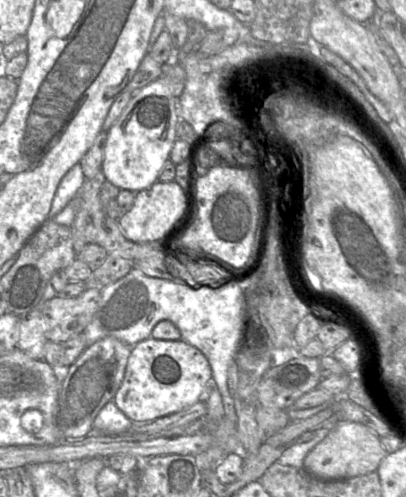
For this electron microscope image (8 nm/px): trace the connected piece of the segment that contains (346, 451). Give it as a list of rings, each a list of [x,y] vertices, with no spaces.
[[[345,421],[337,423],[306,455],[303,468],[324,481],[343,480],[376,471],[386,455],[380,437],[370,428],[360,423]]]

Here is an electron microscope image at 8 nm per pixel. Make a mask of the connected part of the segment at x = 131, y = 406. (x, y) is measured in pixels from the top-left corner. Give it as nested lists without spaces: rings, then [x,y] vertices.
[[[148,337],[131,347],[124,379],[113,402],[133,423],[144,423],[183,410],[207,393],[212,371],[204,354],[184,340]]]

